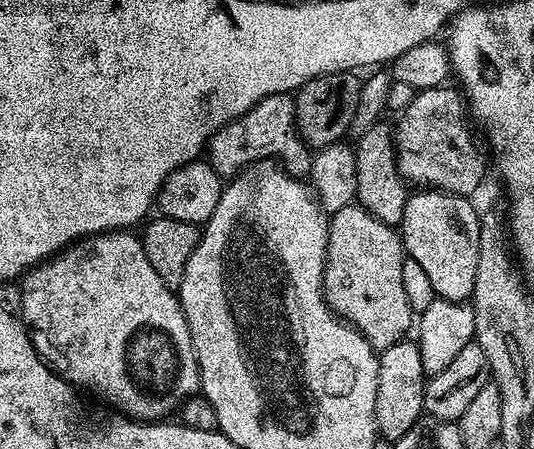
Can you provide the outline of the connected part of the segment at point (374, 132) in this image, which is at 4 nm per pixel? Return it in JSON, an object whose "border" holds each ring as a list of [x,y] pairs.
{"border":[[[384,123],[371,125],[366,132],[359,134],[355,142],[356,150],[356,201],[370,215],[374,215],[382,223],[399,226],[402,215],[406,211],[406,203],[410,196],[409,186],[400,176],[396,159],[398,150],[394,144],[394,133]]]}

